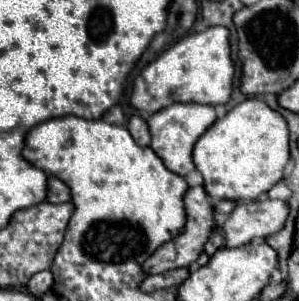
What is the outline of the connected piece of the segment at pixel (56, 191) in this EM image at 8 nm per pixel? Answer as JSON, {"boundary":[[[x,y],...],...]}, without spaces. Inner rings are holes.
{"boundary":[[[49,176],[49,192],[47,192],[47,202],[59,204],[59,202],[69,202],[71,200],[71,192],[69,186],[63,184],[59,178]]]}

